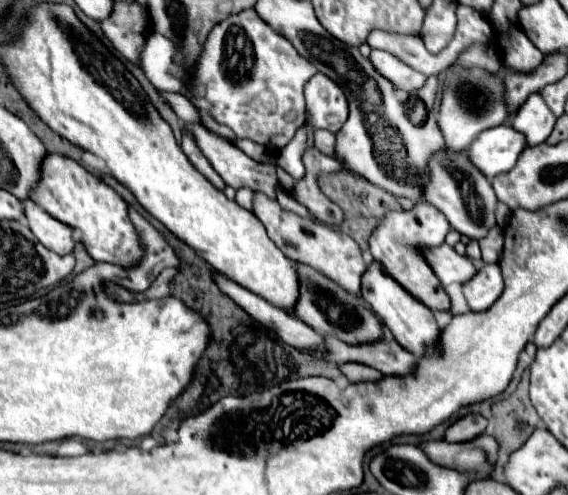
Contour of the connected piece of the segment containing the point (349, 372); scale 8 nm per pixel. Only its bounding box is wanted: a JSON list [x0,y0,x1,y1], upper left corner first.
[340,363,382,383]

